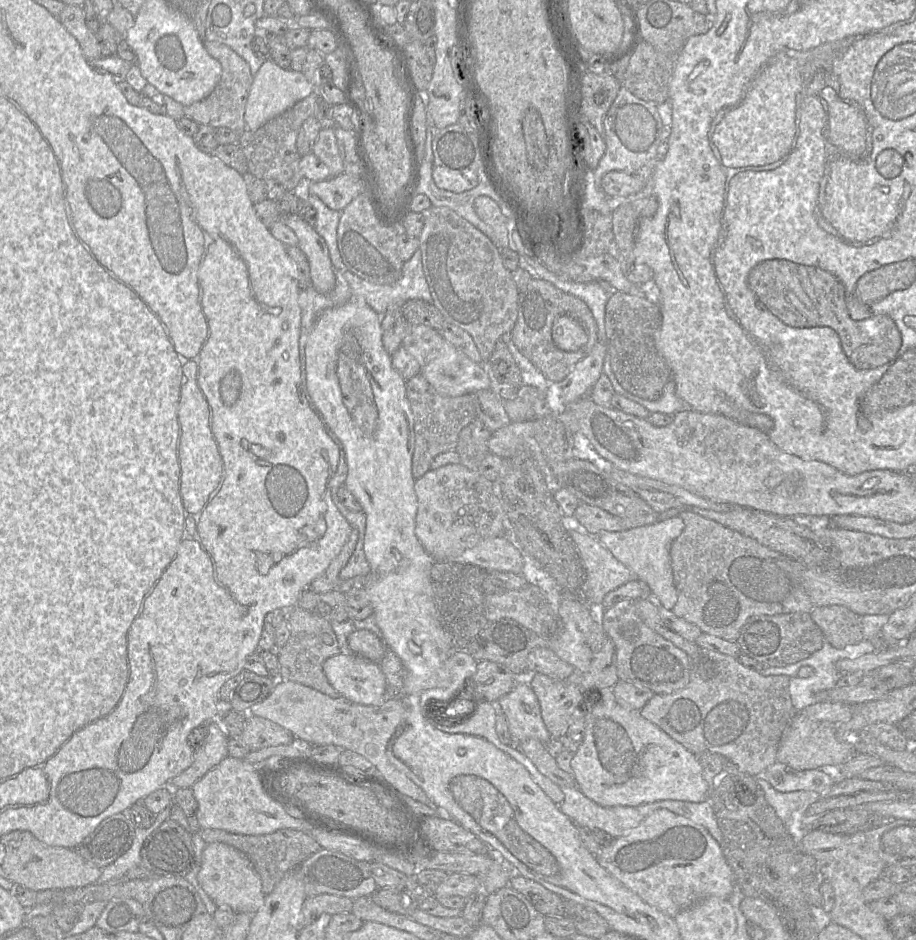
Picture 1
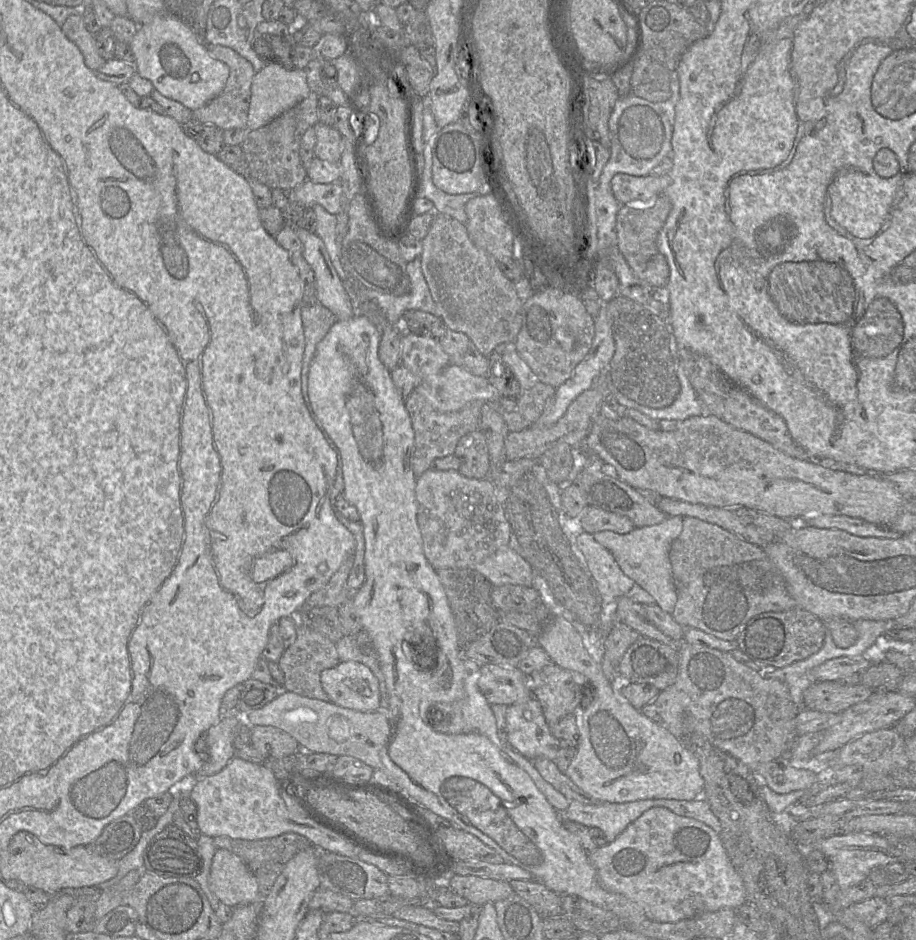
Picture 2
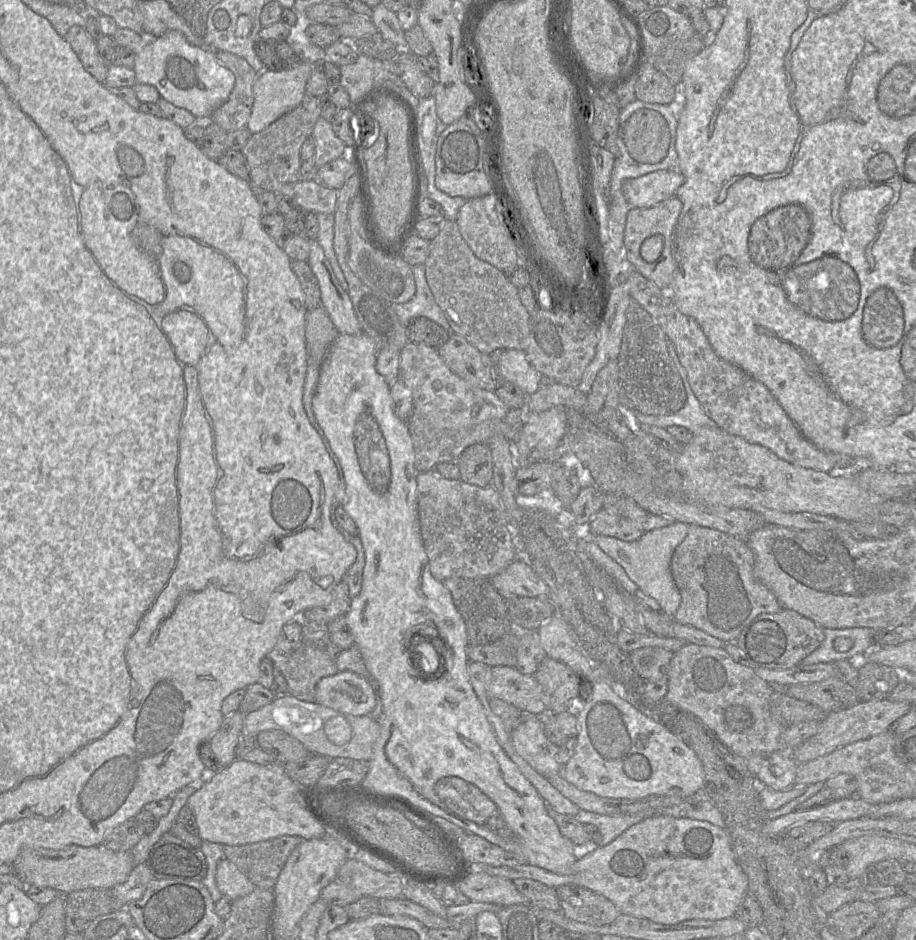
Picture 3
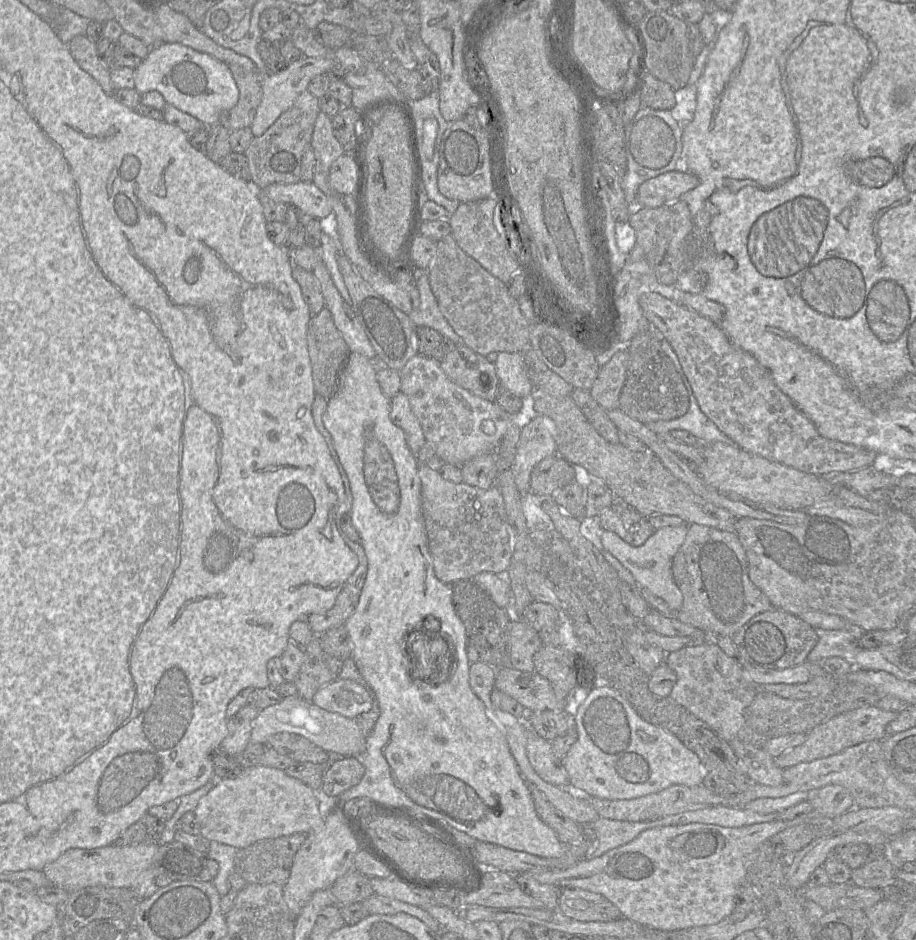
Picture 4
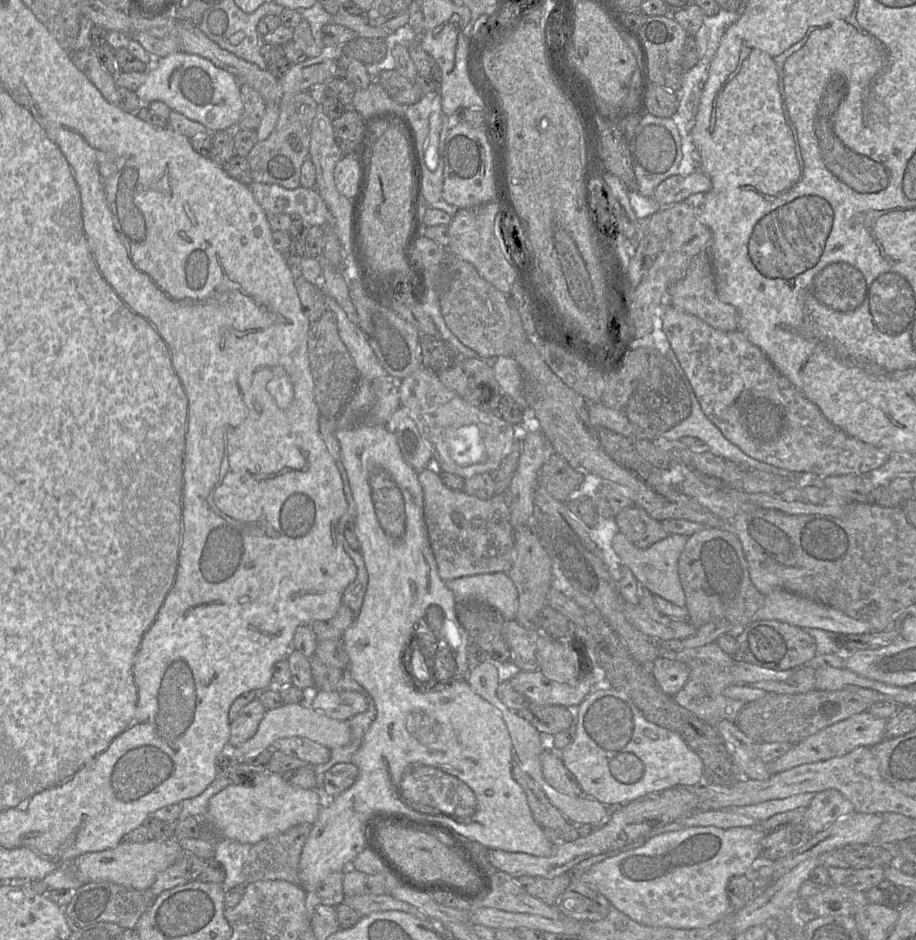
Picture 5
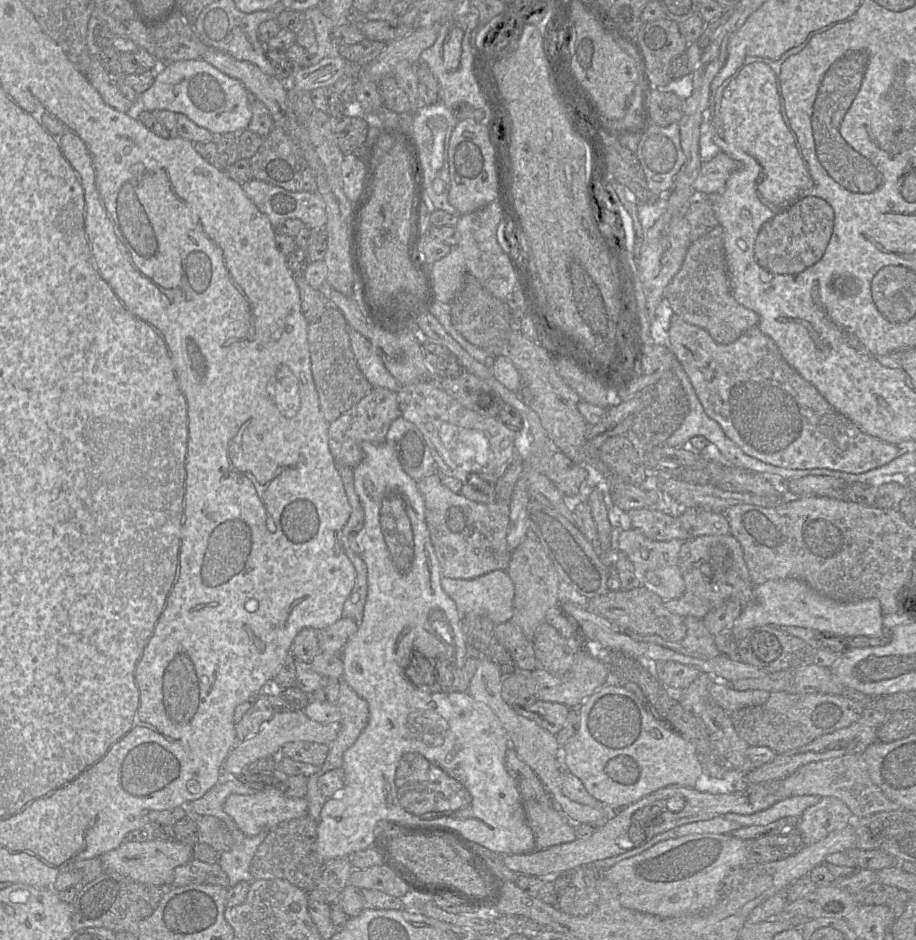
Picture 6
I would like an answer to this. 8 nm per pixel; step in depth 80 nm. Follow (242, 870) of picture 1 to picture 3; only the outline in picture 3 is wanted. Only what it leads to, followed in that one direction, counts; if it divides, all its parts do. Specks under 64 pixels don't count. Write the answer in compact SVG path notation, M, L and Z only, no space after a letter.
M223 858L218 862L215 879L217 888L221 894L232 900L251 893L256 887L248 877L227 858Z

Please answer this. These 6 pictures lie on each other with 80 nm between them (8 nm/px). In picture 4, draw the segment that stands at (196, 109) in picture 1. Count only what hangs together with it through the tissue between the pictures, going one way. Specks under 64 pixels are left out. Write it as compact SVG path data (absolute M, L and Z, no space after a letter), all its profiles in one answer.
M227 64L239 90L235 107L223 114L219 122L230 131L250 127L262 100L261 83L255 75L236 64Z

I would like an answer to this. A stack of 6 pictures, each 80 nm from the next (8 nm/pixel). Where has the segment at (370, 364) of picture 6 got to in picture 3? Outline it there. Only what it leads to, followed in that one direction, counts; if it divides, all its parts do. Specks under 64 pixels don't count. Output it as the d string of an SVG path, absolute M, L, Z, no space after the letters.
M309 240L309 246L310 253L307 263L318 280L321 306L327 311L339 334L361 333L362 328L350 297L336 278L322 247L316 240Z

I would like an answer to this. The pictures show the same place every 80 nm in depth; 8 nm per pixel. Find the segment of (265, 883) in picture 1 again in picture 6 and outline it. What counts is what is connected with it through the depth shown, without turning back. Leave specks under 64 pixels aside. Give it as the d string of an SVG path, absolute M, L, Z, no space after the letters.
M308 815L294 818L278 824L269 830L263 842L258 846L249 866L254 880L287 880L306 893L317 886L325 866L315 851L317 823Z

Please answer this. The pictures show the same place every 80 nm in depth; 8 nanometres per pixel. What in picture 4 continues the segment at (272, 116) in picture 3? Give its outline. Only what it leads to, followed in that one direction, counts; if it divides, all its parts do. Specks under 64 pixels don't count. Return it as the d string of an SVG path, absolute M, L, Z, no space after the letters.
M333 52L321 57L304 57L287 66L279 73L269 74L261 84L262 100L250 126L255 137L261 136L278 117L289 110L299 95L307 90L310 81L317 75L327 73L333 64Z

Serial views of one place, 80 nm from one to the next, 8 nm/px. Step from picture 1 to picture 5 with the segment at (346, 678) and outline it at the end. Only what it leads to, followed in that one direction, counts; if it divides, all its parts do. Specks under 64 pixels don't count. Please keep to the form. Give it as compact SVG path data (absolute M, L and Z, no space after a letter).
M313 688L302 689L304 698L301 703L321 711L330 718L348 721L368 708L366 698L356 691L324 691Z

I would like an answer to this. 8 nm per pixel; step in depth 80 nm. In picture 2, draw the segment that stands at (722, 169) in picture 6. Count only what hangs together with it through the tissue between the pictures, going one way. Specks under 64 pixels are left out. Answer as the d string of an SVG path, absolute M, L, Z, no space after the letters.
M617 173L613 176L610 186L614 197L622 205L633 208L650 208L664 190L670 185L668 174L656 176L632 176Z

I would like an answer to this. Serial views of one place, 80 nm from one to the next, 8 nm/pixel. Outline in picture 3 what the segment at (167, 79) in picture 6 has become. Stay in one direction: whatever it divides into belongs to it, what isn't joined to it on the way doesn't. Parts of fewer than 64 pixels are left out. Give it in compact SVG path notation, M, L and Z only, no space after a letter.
M170 30L159 37L143 37L142 48L134 53L136 83L154 86L160 97L188 110L198 120L210 119L234 88L233 73L217 61L213 51L191 44L179 31Z

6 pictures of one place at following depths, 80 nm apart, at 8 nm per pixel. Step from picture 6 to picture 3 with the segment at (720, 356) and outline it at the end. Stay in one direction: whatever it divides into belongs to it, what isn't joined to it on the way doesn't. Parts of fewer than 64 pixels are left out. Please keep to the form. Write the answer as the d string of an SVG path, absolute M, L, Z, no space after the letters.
M633 270L626 283L631 298L648 312L674 344L693 393L704 412L720 429L742 437L749 443L761 445L796 466L826 473L833 469L853 468L855 461L851 457L821 450L810 442L768 388L736 365L720 358L698 323L682 314L671 299L663 297L661 290L652 281Z

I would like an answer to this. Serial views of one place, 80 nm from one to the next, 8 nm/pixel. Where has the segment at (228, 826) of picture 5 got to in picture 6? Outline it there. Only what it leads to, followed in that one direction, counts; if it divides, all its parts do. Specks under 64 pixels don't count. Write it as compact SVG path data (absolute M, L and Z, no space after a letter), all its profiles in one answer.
M265 787L252 795L229 795L224 803L224 811L245 835L256 836L264 830L271 830L284 821L307 816L308 802L305 797L286 797L277 787Z

